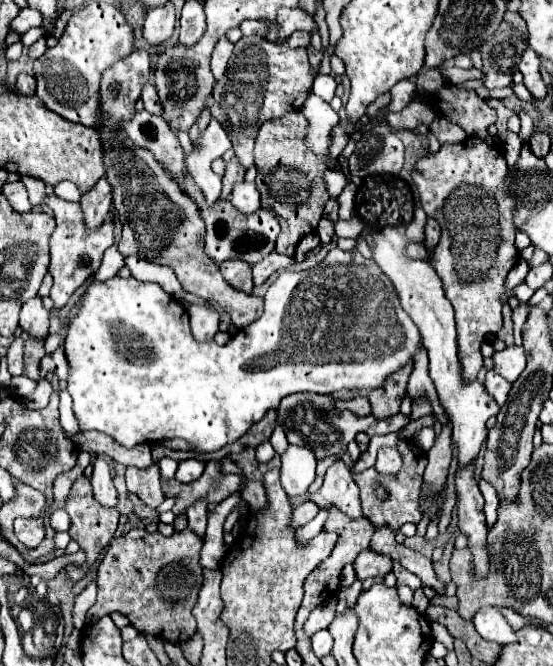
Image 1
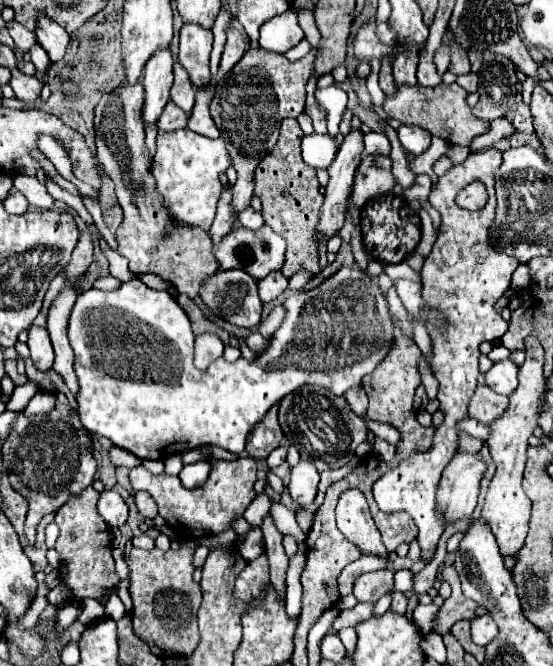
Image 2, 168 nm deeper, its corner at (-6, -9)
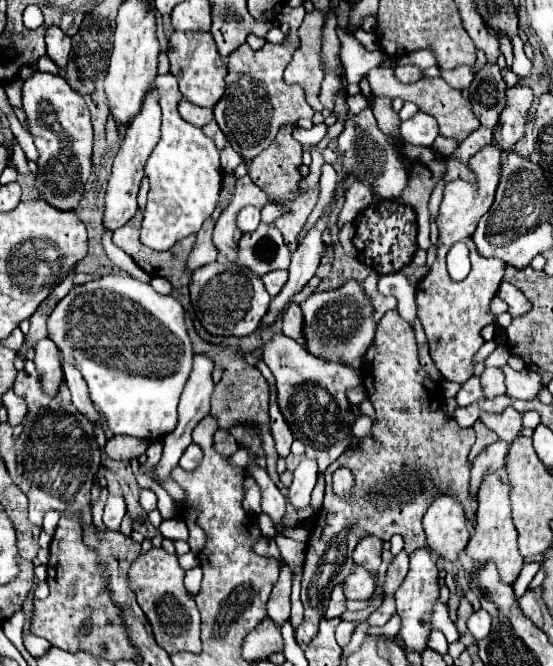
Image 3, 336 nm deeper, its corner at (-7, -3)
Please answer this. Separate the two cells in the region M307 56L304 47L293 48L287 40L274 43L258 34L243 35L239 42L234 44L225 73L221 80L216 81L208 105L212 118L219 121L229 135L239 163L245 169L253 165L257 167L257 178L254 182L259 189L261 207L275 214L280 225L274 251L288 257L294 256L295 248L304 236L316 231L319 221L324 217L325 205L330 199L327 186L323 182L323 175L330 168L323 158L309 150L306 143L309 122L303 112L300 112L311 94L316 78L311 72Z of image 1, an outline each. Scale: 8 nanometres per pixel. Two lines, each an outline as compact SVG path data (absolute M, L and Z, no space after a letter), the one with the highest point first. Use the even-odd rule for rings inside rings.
M258 34L243 35L234 44L225 73L214 85L208 110L229 135L235 157L245 169L254 165L254 144L263 122L300 110L311 94L316 77L307 56L304 47L293 48L287 40L274 43Z
M300 110L280 118L263 122L254 144L254 165L257 167L255 183L260 193L263 209L269 209L278 218L280 234L275 242L278 254L294 256L298 243L313 231L323 218L323 210L330 199L323 175L329 166L327 162L309 150L306 137L309 122Z

